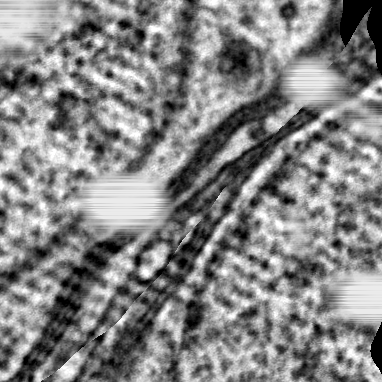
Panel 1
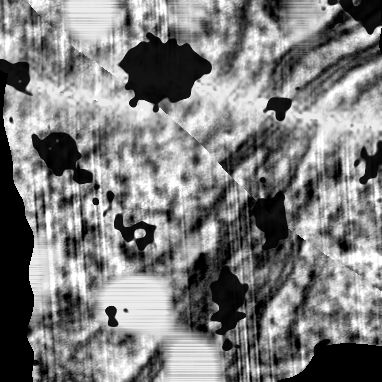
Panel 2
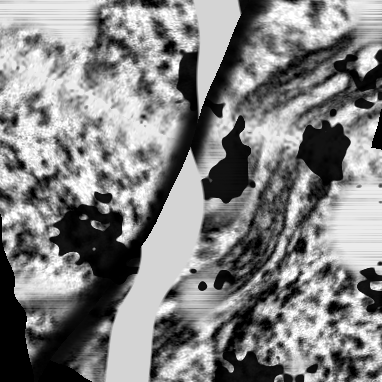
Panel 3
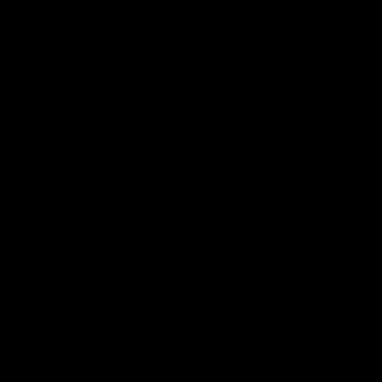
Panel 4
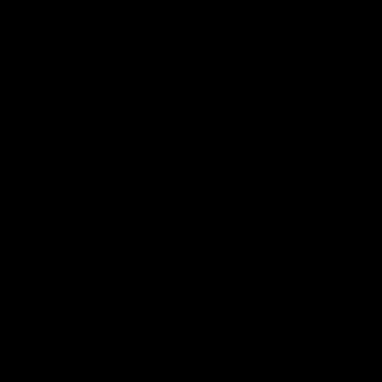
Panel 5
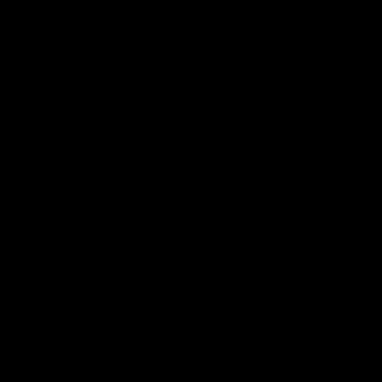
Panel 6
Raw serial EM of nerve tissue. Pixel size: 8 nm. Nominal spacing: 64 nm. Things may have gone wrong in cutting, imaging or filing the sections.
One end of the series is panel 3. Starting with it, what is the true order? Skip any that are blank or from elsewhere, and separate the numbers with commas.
3, 1, 2

